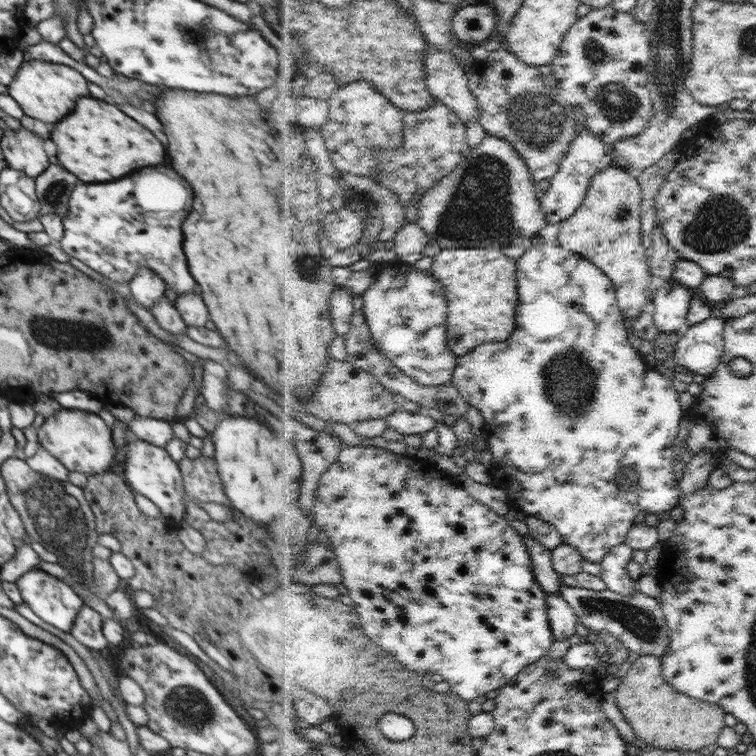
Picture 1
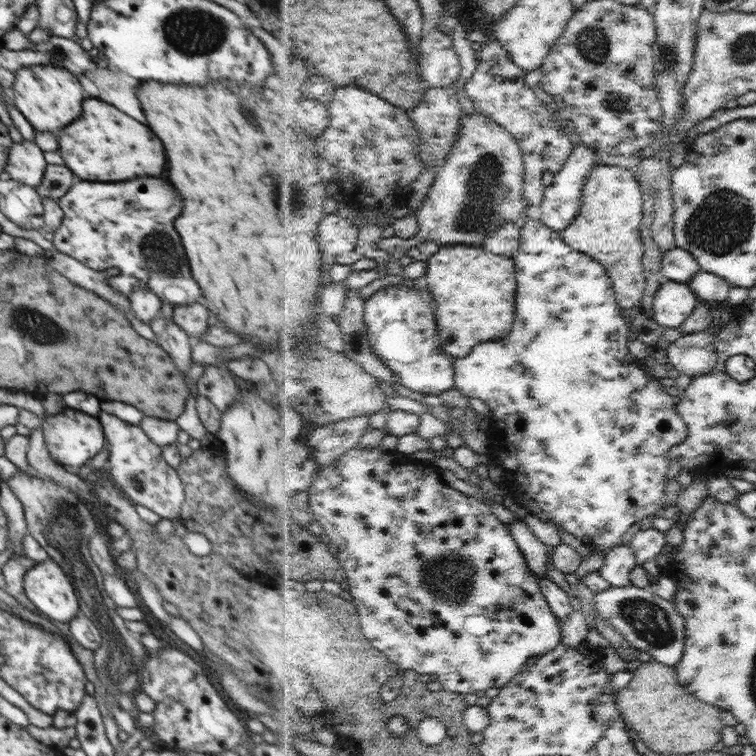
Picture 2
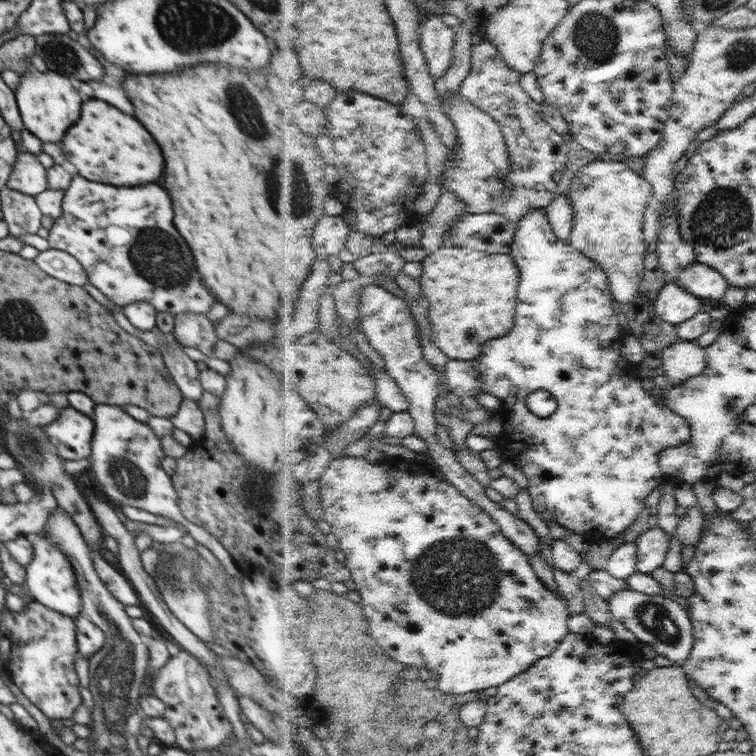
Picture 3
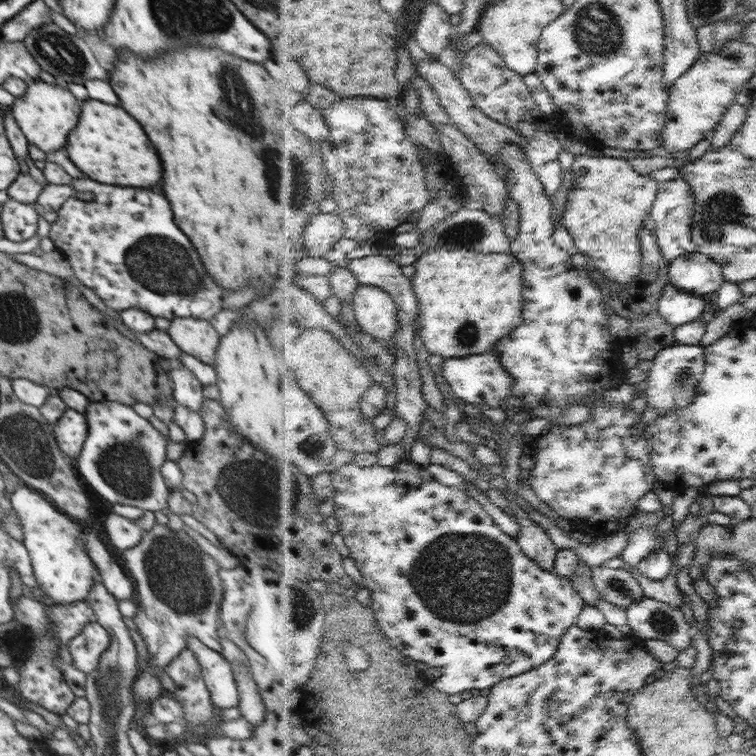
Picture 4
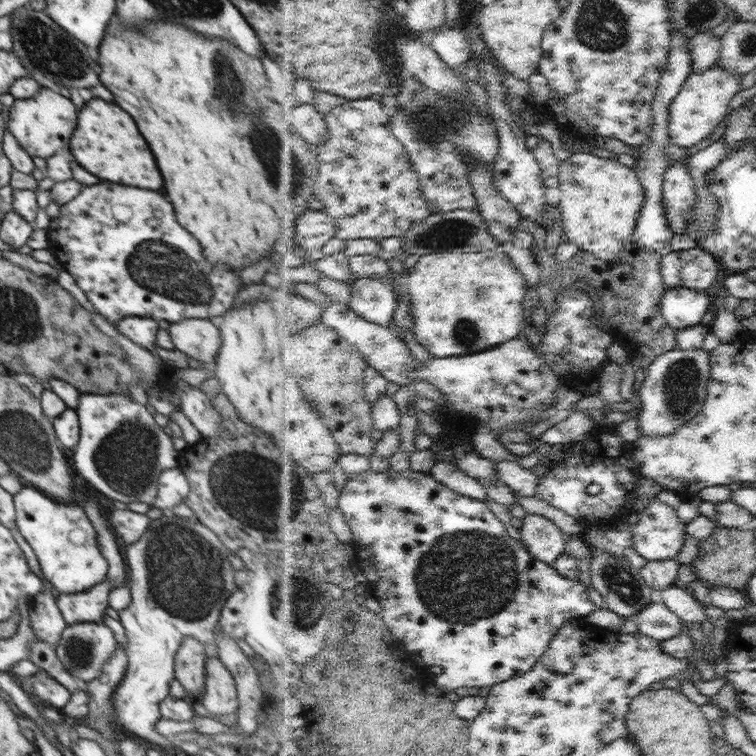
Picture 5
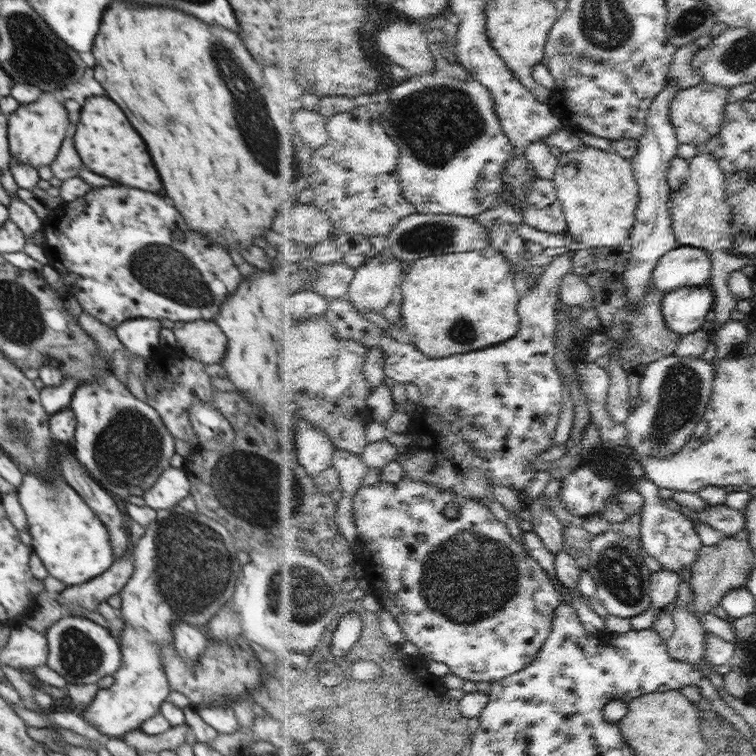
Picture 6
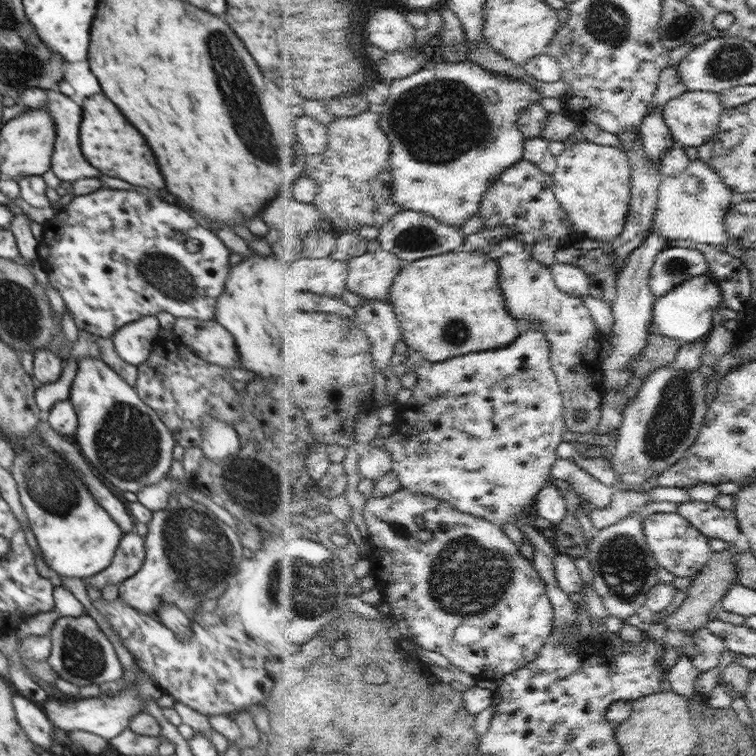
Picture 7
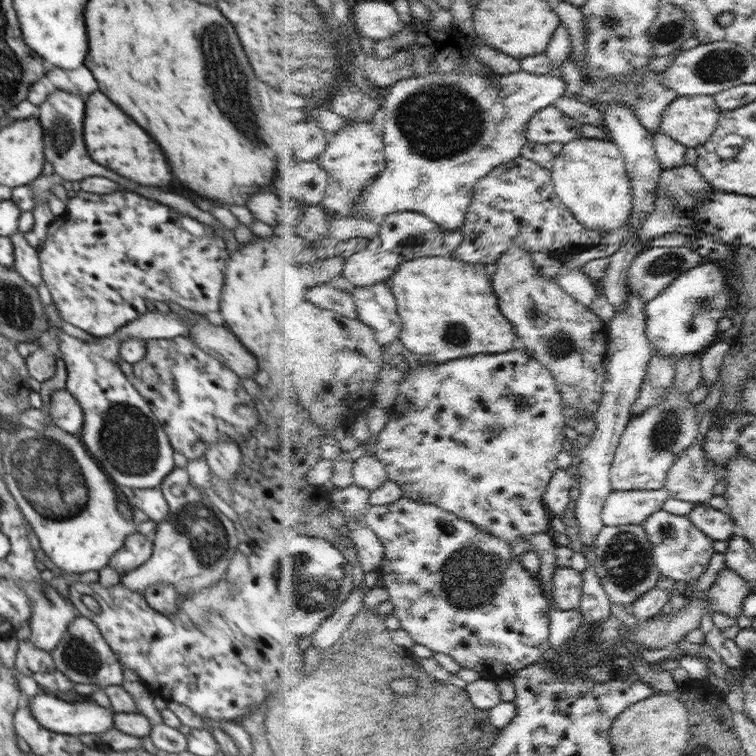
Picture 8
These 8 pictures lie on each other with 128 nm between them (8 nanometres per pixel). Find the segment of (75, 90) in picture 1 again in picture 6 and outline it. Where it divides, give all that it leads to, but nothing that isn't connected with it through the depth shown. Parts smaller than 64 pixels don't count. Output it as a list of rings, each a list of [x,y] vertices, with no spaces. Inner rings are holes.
[[[43,93],[38,100],[20,105],[7,116],[7,119],[7,137],[12,158],[16,162],[22,162],[35,169],[42,168],[42,166],[50,167],[52,160],[56,158],[58,150],[60,150],[64,136],[66,136],[66,128],[70,126],[64,106],[56,98]]]

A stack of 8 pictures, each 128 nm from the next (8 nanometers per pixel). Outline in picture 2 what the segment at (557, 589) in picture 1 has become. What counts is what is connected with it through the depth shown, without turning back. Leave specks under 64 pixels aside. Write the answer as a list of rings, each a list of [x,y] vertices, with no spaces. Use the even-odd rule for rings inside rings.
[[[525,520],[514,521],[511,525],[512,534],[515,535],[519,542],[521,550],[527,556],[528,563],[531,564],[532,569],[536,571],[538,576],[548,575],[549,558],[553,551],[550,547],[536,535],[536,532],[530,528],[530,525]]]

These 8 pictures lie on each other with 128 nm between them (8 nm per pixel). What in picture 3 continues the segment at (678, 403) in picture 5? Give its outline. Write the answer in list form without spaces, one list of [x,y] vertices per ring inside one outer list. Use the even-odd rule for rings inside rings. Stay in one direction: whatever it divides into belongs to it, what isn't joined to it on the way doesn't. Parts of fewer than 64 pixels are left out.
[[[681,340],[666,347],[662,368],[668,379],[677,386],[704,374],[708,363],[708,347],[700,346],[697,341]]]

